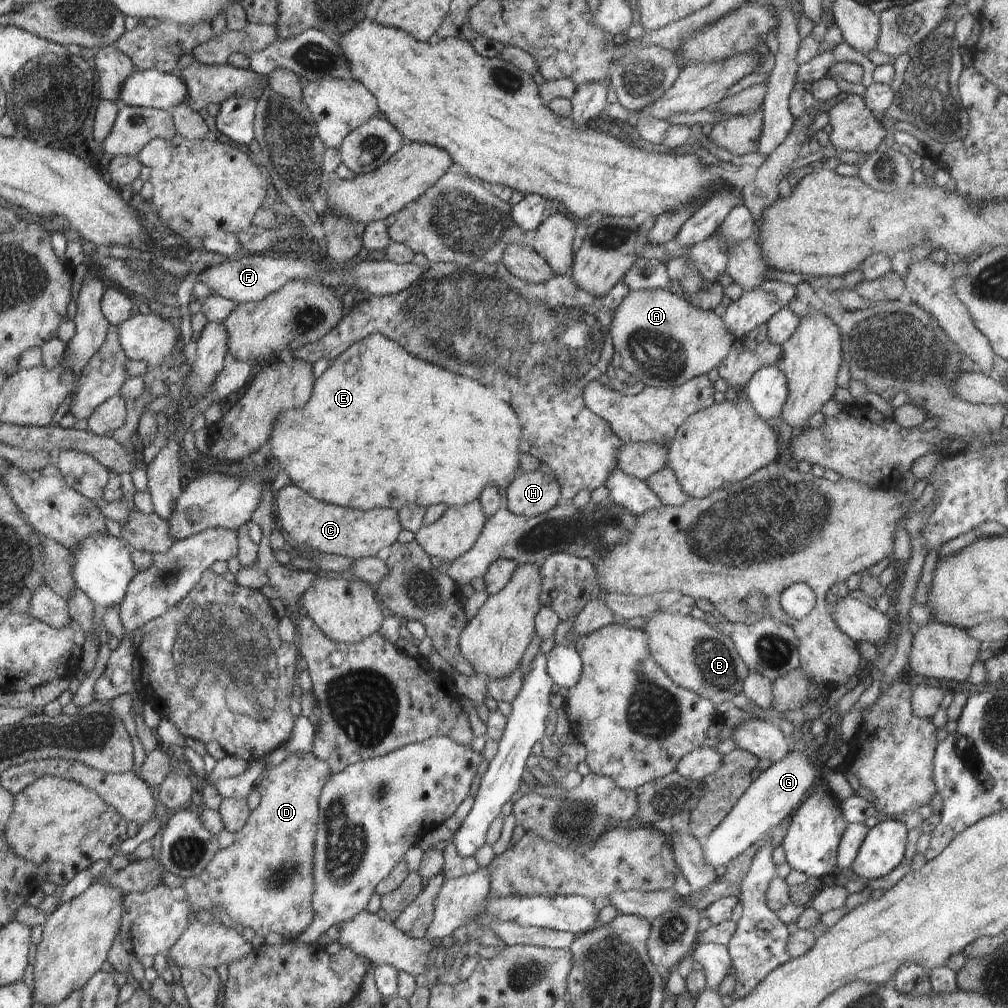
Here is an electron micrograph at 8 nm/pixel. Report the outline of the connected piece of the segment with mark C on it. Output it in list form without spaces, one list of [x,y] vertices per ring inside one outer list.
[[[294,483],[282,487],[274,500],[276,521],[282,524],[300,546],[307,546],[320,553],[342,555],[356,560],[364,557],[376,557],[376,554],[394,544],[402,532],[399,516],[394,510],[373,508],[363,511],[339,507],[319,501]]]

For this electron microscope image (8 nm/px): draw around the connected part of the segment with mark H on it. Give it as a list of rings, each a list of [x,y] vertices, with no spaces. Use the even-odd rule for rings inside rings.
[[[540,469],[518,474],[507,486],[506,500],[505,508],[523,517],[544,514],[563,502],[554,476]]]

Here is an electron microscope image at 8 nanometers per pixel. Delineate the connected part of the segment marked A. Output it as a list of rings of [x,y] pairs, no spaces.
[[[660,289],[628,292],[616,309],[610,336],[615,351],[622,357],[623,369],[633,374],[637,381],[656,388],[672,388],[697,376],[706,375],[726,358],[735,341],[732,331],[714,311],[691,306],[686,299]]]

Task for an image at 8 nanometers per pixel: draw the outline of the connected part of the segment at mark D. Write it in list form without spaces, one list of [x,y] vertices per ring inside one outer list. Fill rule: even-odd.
[[[294,751],[269,773],[269,776],[256,783],[260,803],[250,811],[247,823],[236,833],[234,843],[226,849],[219,849],[198,876],[184,880],[182,888],[186,891],[191,922],[197,920],[194,914],[198,908],[209,912],[213,906],[219,906],[221,912],[230,915],[233,926],[248,926],[264,938],[270,932],[282,934],[286,938],[292,934],[296,938],[311,923],[313,844],[319,815],[319,798],[332,772],[328,763],[316,758],[311,752]]]

